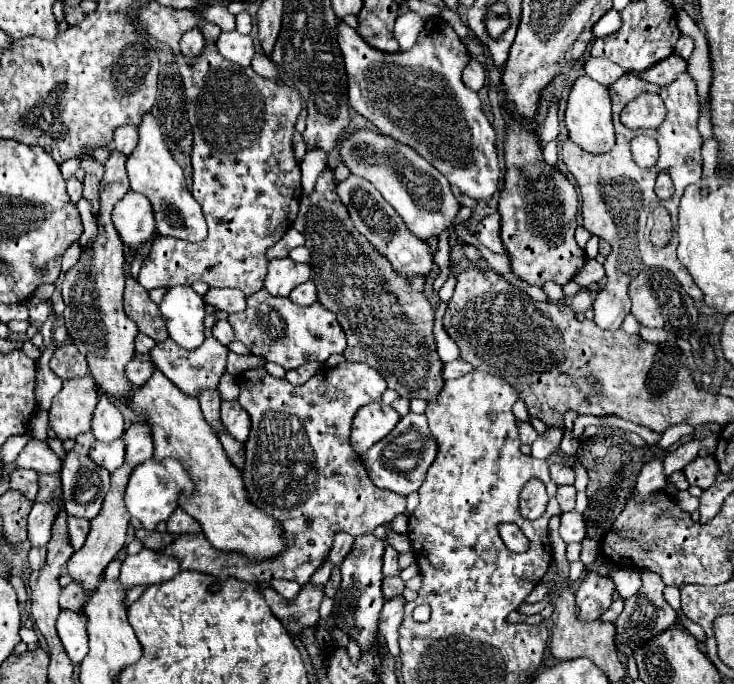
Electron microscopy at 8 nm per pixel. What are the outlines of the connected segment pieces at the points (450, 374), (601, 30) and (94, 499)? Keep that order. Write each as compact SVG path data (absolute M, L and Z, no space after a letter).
M458 359L458 361L452 361L452 363L444 363L442 367L442 377L444 379L458 379L458 377L464 377L466 373L470 373L474 367L468 365L466 361Z
M610 9L596 25L594 25L594 35L596 37L604 37L604 35L612 35L620 29L622 25L622 19L620 19L620 13L616 9Z
M80 433L80 437L76 437L76 445L72 451L68 451L68 457L62 463L62 489L64 489L64 505L68 515L74 517L82 517L92 521L102 507L102 501L110 489L110 473L104 467L98 467L90 457L88 451L92 447L94 441L94 433Z

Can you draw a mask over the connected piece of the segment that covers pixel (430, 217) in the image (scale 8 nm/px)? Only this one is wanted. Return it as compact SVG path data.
M360 129L348 139L340 141L340 157L342 163L348 165L350 173L368 179L382 193L382 197L404 219L408 231L422 241L440 237L440 233L454 229L460 203L456 201L448 179L436 167L424 161L424 157L420 157L412 147L402 145L382 133Z

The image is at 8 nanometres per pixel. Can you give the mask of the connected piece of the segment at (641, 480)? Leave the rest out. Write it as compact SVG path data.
M650 457L646 465L642 467L636 483L636 501L644 501L652 491L662 489L666 485L664 475L664 457Z

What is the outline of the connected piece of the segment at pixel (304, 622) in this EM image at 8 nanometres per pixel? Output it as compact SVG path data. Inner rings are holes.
M306 583L302 585L298 597L290 603L282 595L278 595L274 589L266 587L262 589L264 599L272 613L284 623L284 627L298 639L300 633L308 627L314 627L318 623L318 607L324 597L322 585Z

